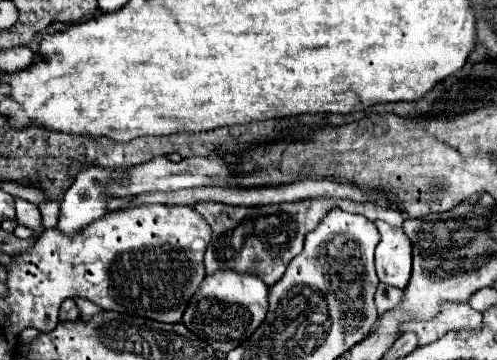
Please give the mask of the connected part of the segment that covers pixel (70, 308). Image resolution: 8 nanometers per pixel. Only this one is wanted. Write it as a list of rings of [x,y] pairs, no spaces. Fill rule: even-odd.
[[[67,299],[63,305],[61,305],[61,311],[59,311],[59,321],[73,321],[79,317],[79,307],[75,305],[73,299]]]

